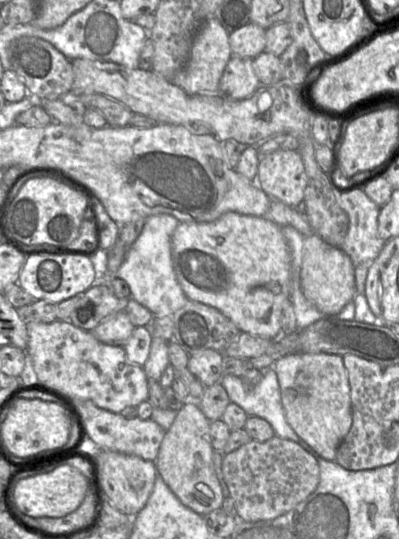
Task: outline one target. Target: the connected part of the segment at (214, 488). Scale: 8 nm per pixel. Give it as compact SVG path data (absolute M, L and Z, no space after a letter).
M186 401L166 431L155 460L158 475L172 492L185 506L201 515L221 508L225 498L213 463L210 424L211 421L204 415L197 401Z

